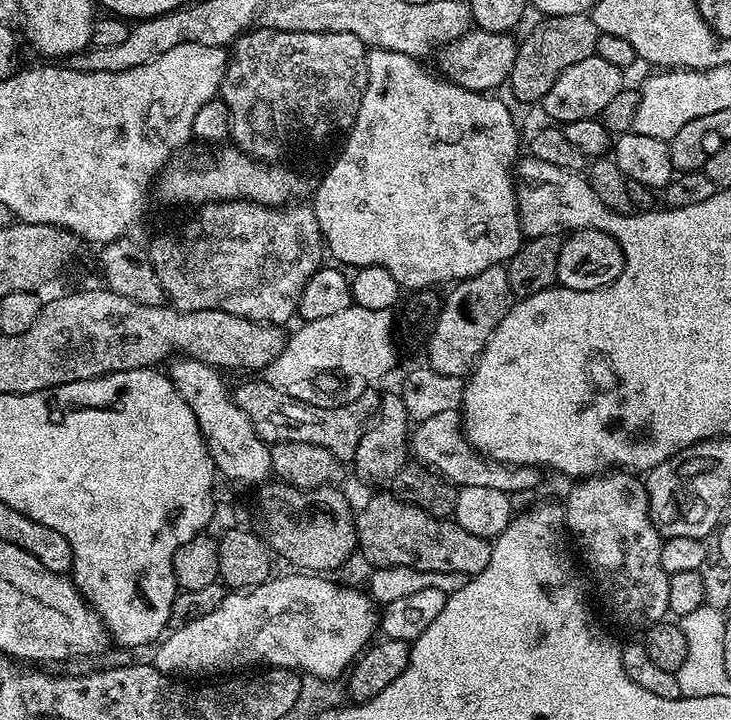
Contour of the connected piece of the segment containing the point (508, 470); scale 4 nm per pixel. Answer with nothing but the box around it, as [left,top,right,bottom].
[410,410,541,494]

